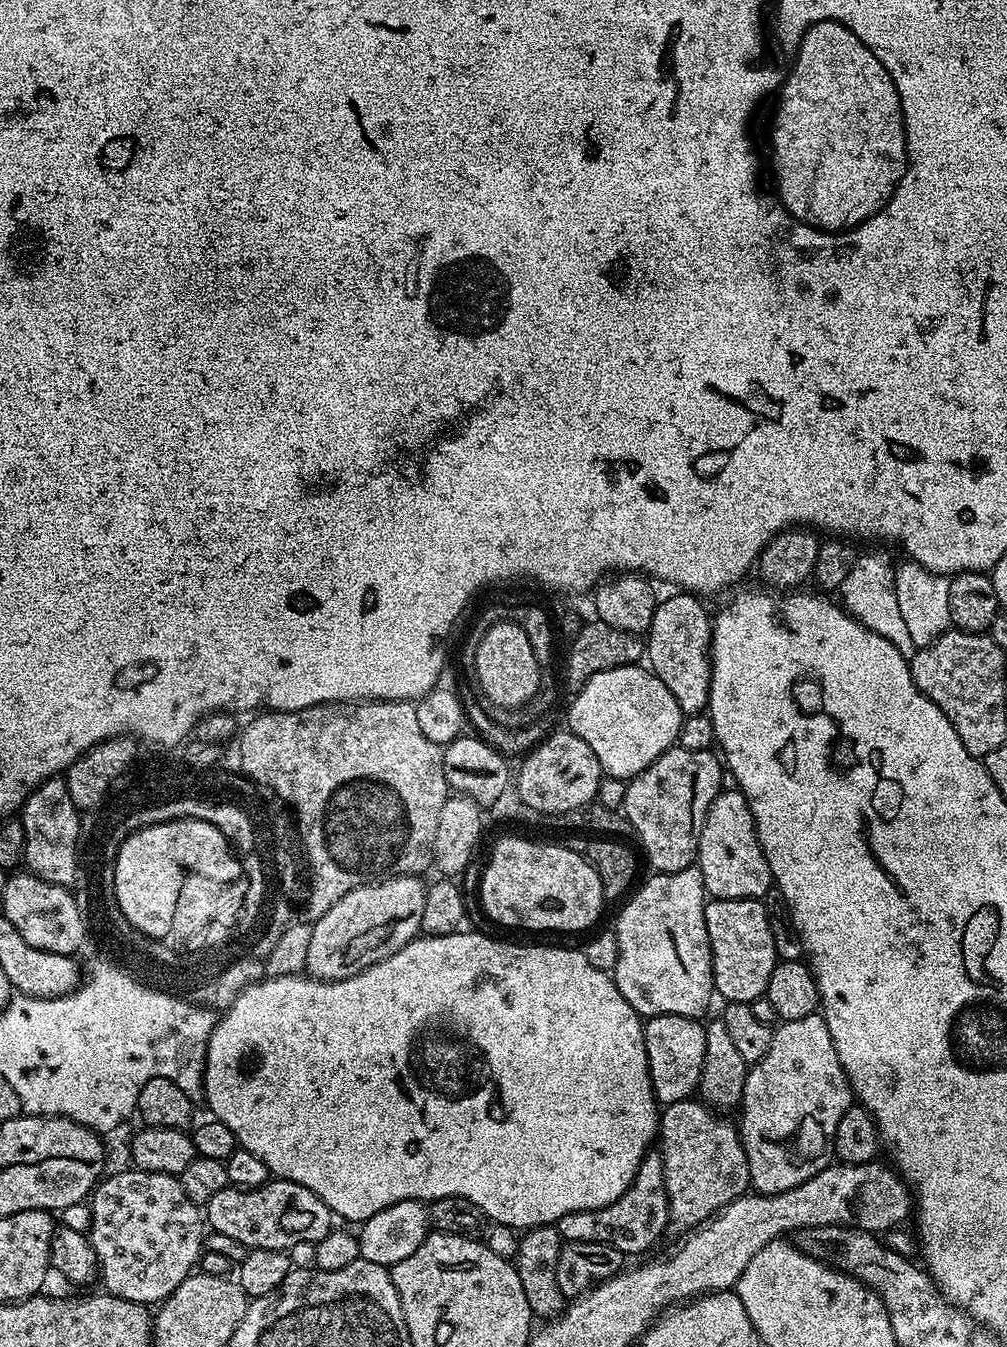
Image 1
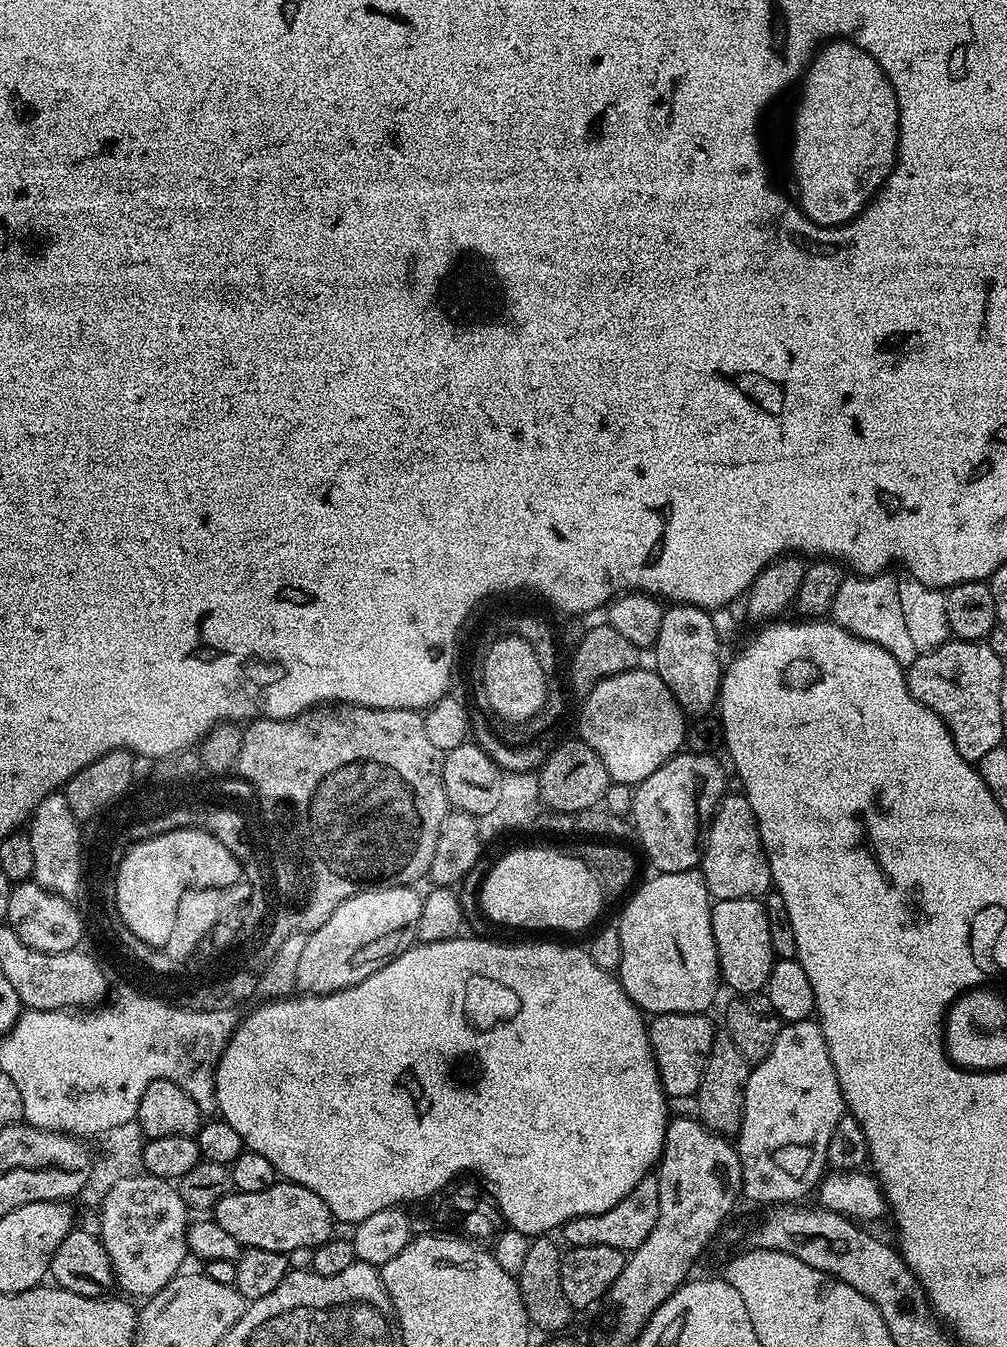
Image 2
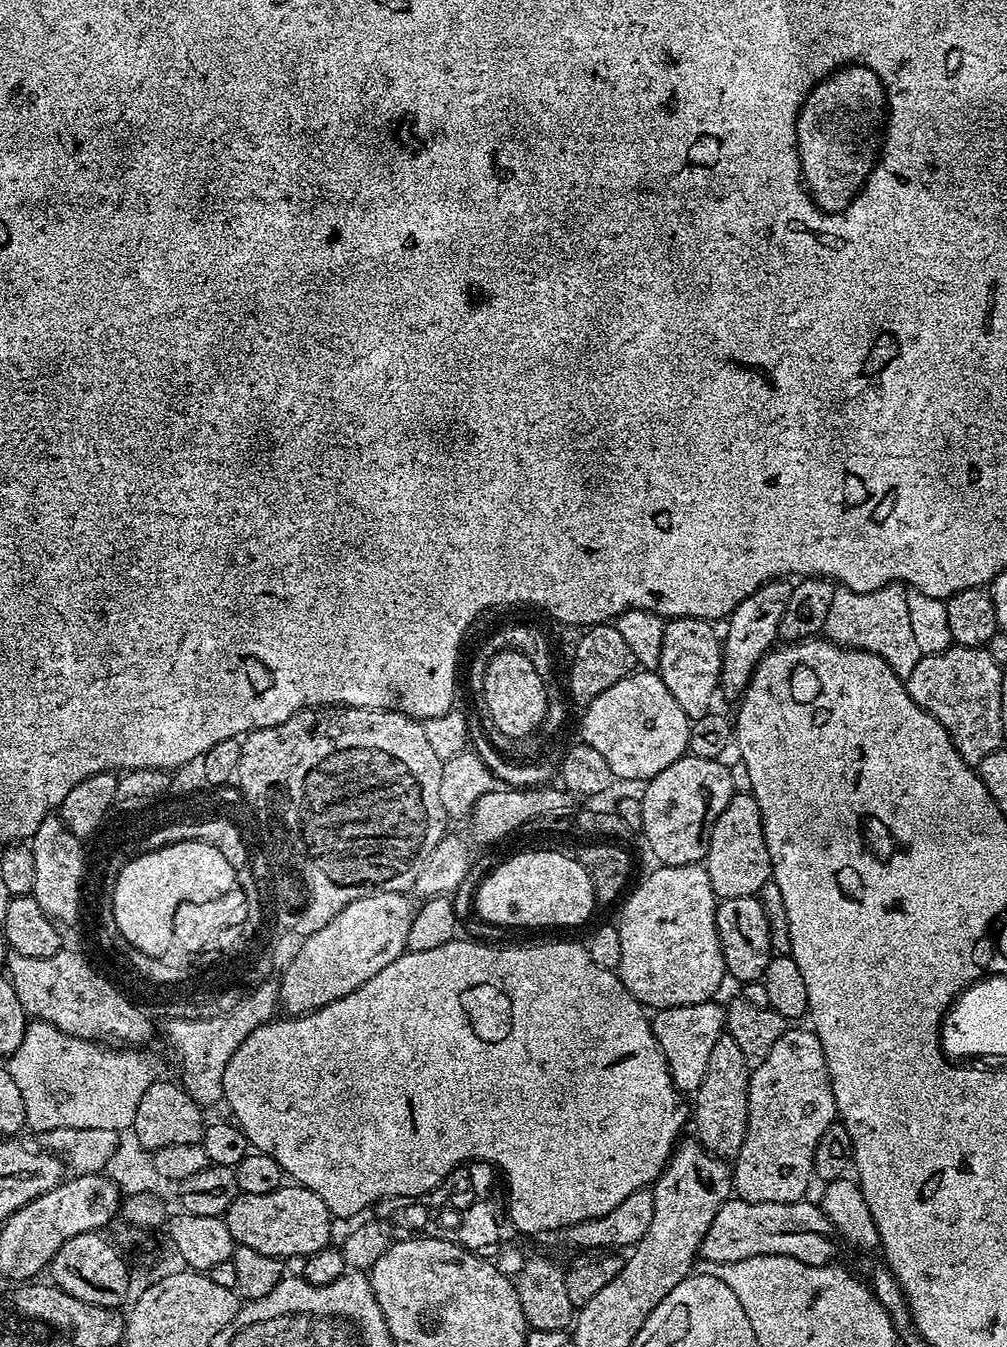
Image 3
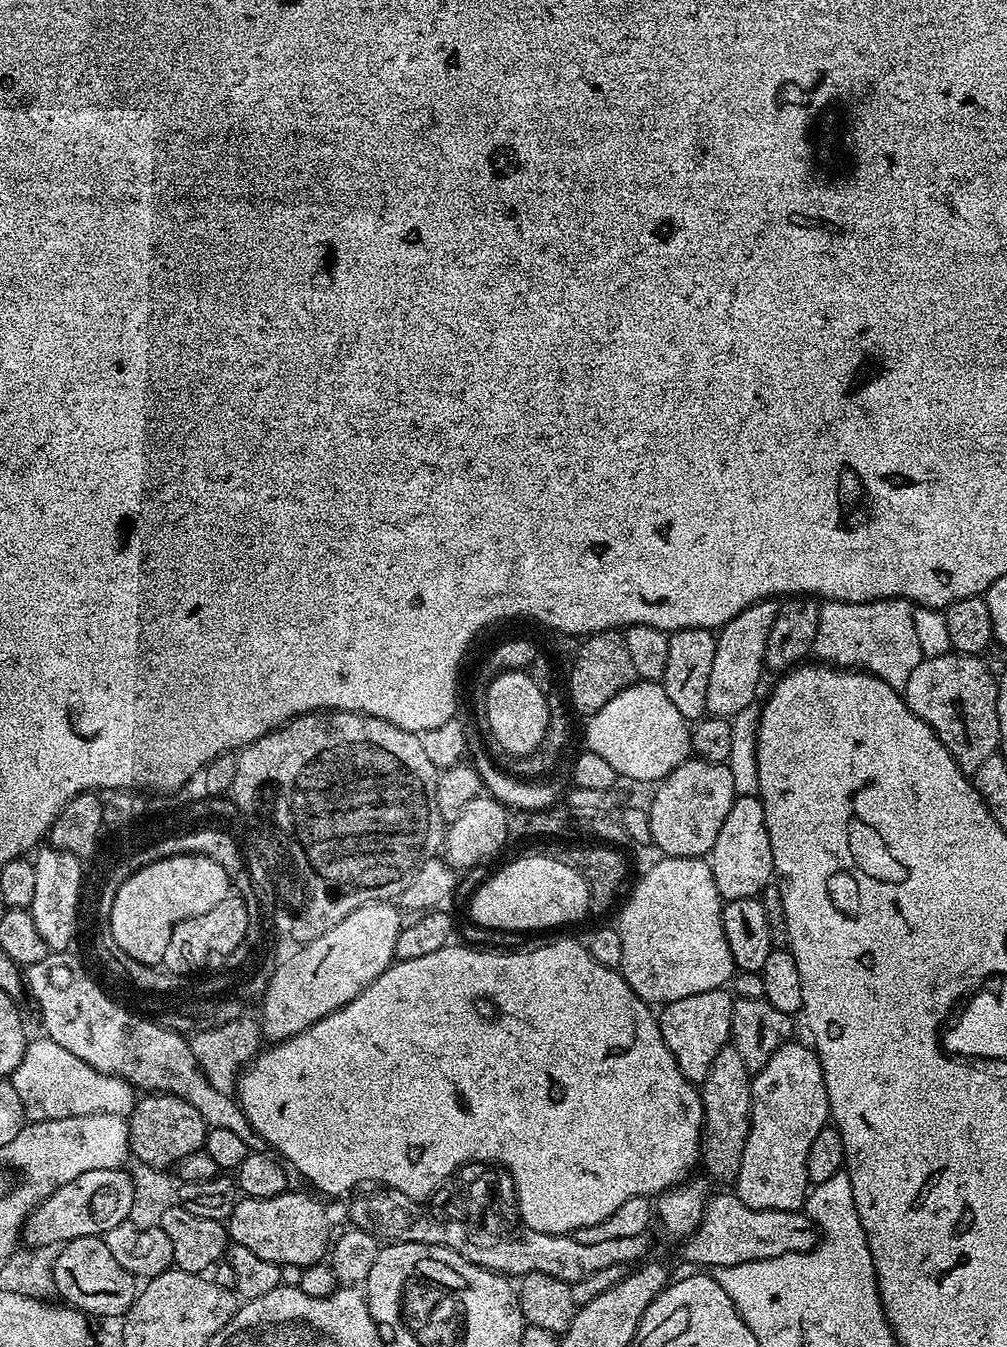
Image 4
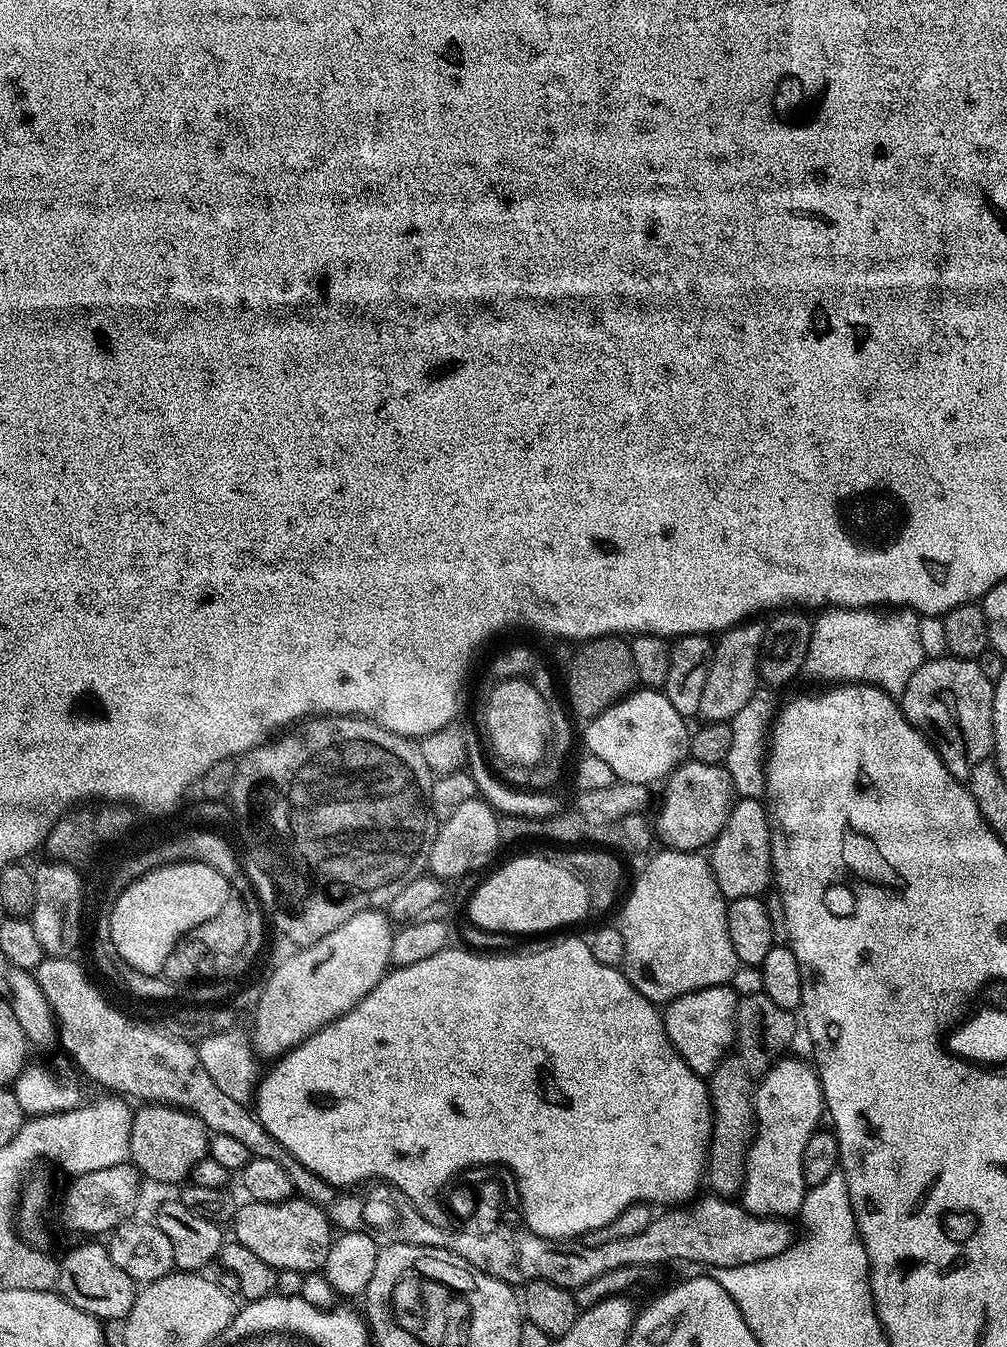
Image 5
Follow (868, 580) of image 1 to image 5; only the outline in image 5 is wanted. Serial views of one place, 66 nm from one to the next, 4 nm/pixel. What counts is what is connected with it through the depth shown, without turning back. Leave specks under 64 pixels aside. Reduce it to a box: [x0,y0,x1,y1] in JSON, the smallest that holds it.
[803,608,926,697]

